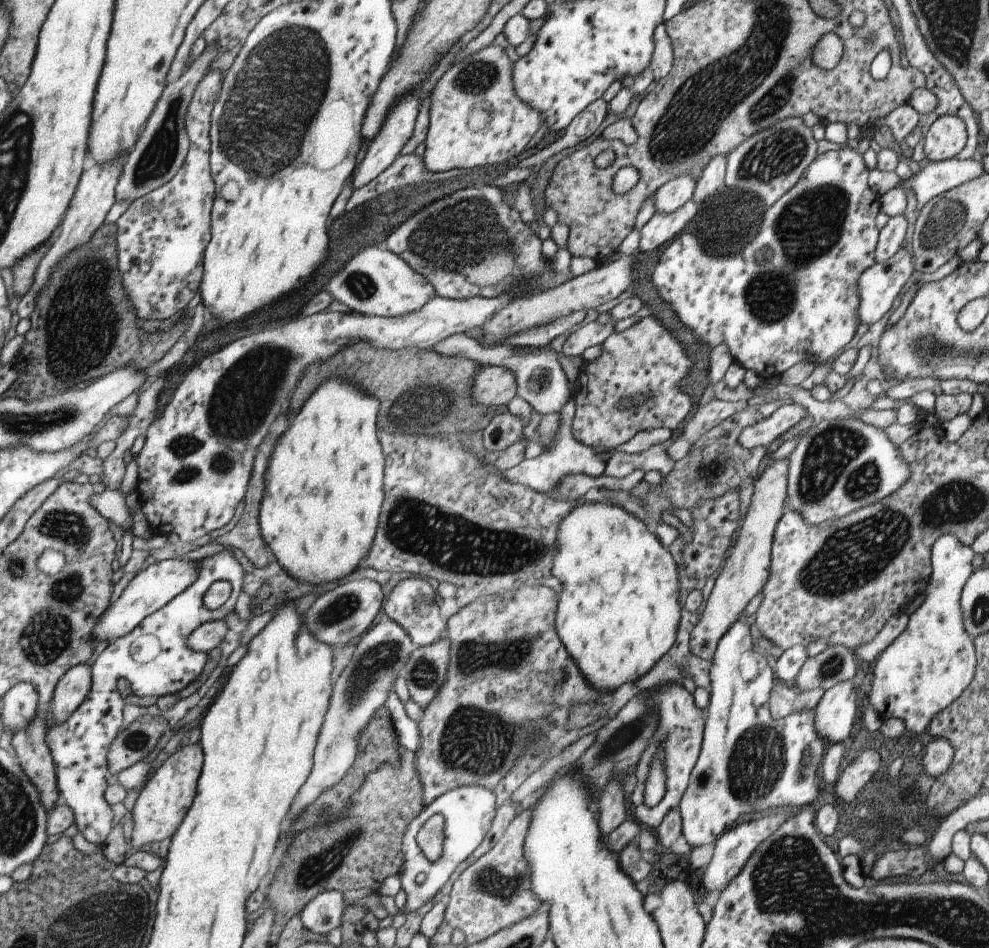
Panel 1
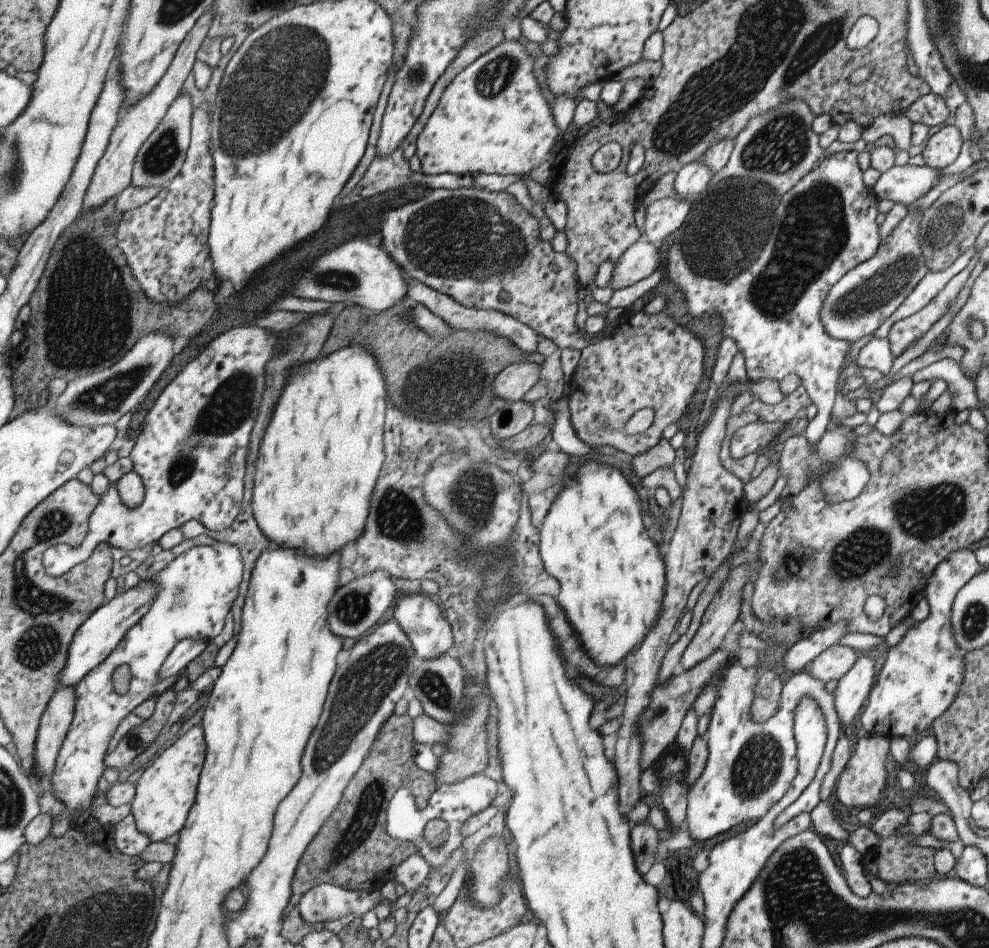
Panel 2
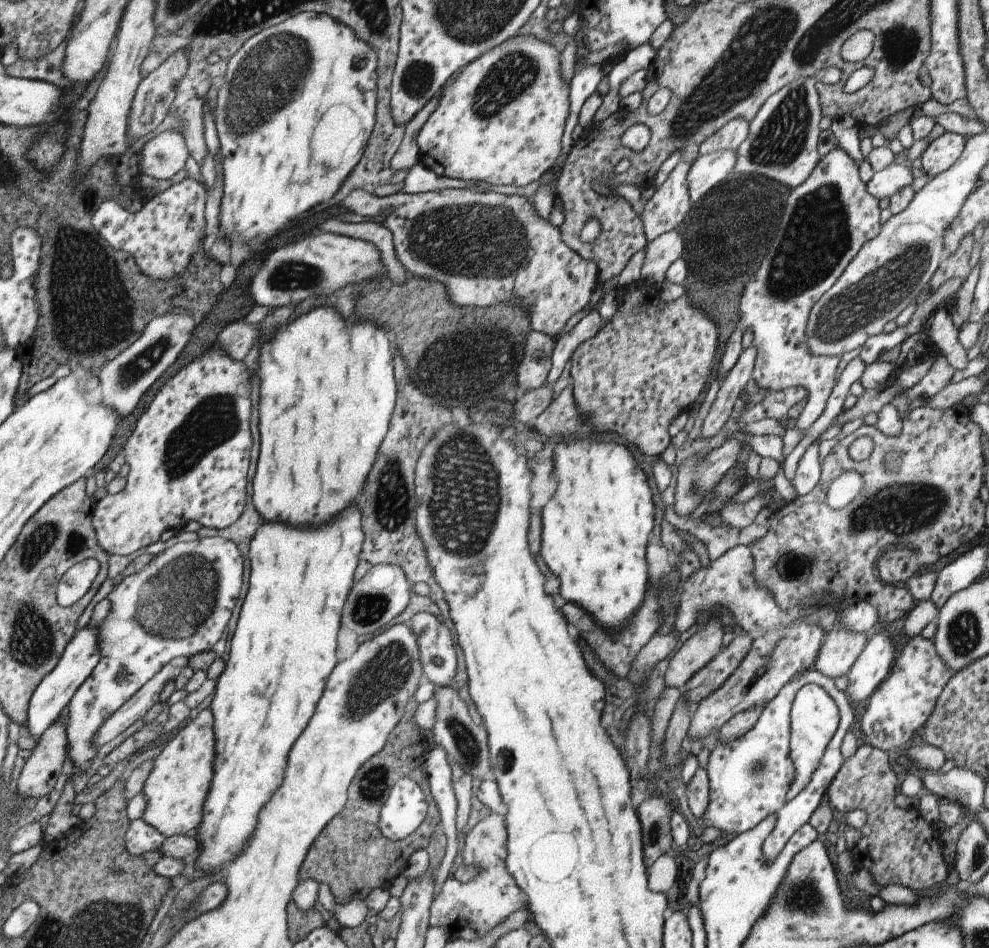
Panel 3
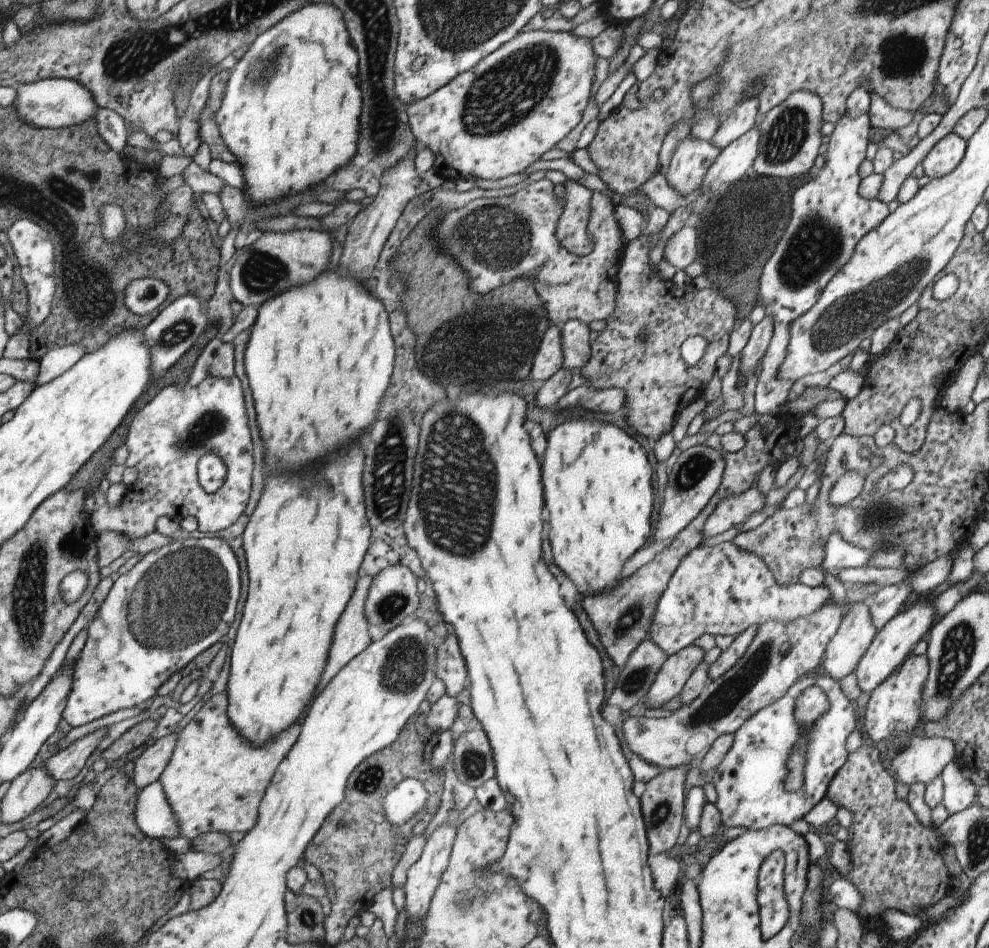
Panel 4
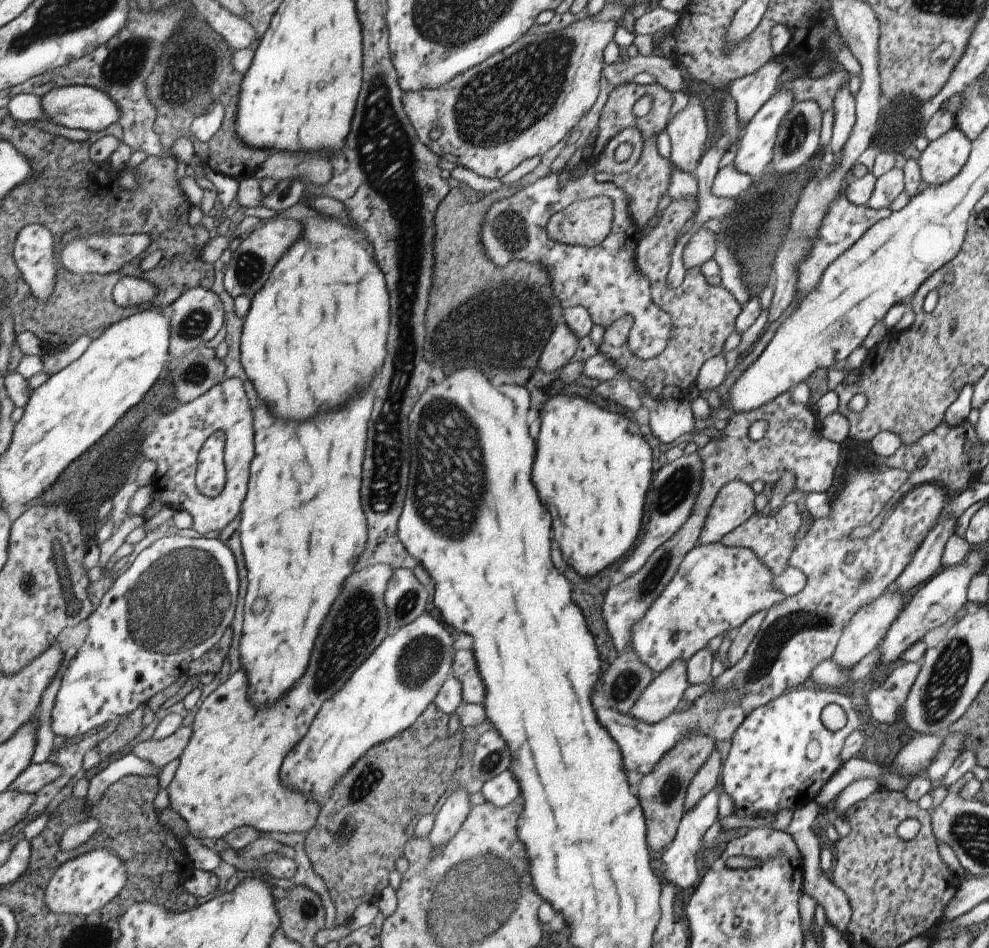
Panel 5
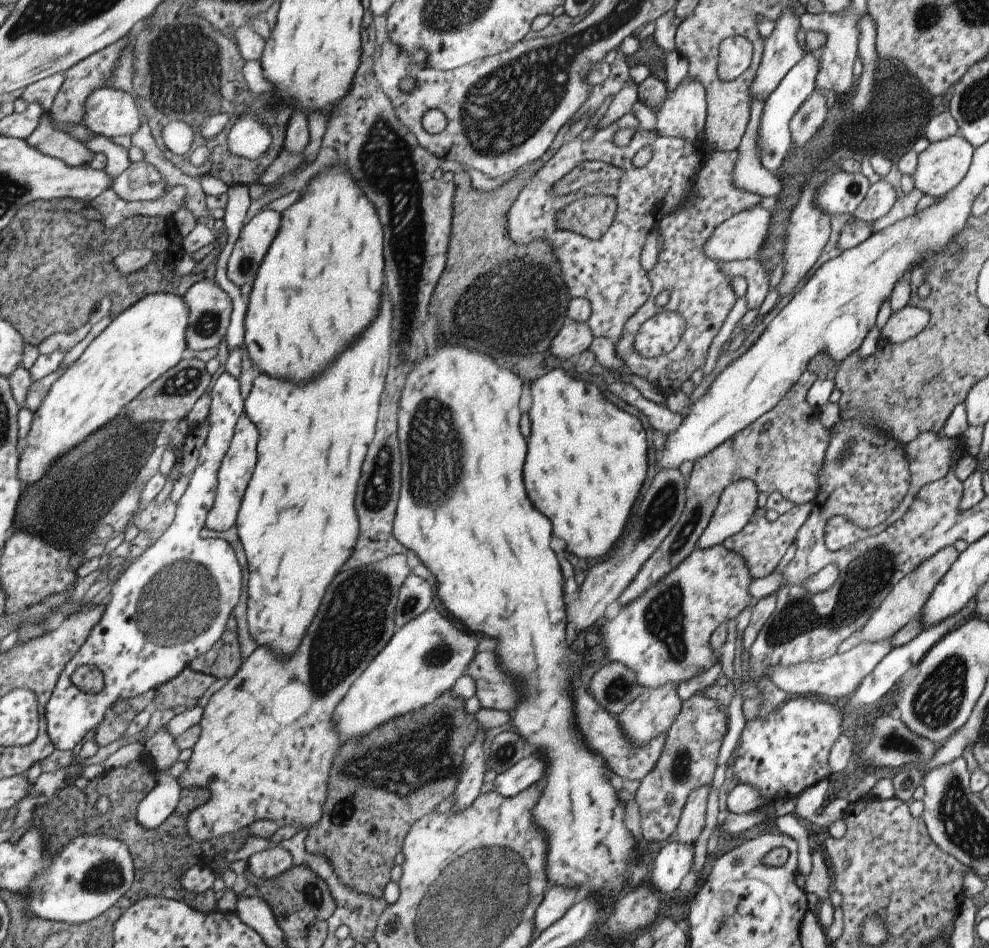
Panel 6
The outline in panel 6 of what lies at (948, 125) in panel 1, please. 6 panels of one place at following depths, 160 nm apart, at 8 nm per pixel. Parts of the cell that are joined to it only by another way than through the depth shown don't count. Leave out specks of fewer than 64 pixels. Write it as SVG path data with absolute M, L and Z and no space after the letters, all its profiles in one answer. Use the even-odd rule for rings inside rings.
M955 134L943 140L929 143L919 154L916 154L916 167L912 177L914 188L922 194L940 197L950 191L967 172L972 157L973 147L962 135Z

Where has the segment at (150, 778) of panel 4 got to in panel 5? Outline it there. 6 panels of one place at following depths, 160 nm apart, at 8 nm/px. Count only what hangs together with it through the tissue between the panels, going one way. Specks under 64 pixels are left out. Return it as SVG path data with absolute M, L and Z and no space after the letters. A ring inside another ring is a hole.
M182 726L175 734L165 737L163 740L151 738L142 743L137 743L132 752L137 757L162 769L170 762L180 758L188 747L192 734L192 726Z

